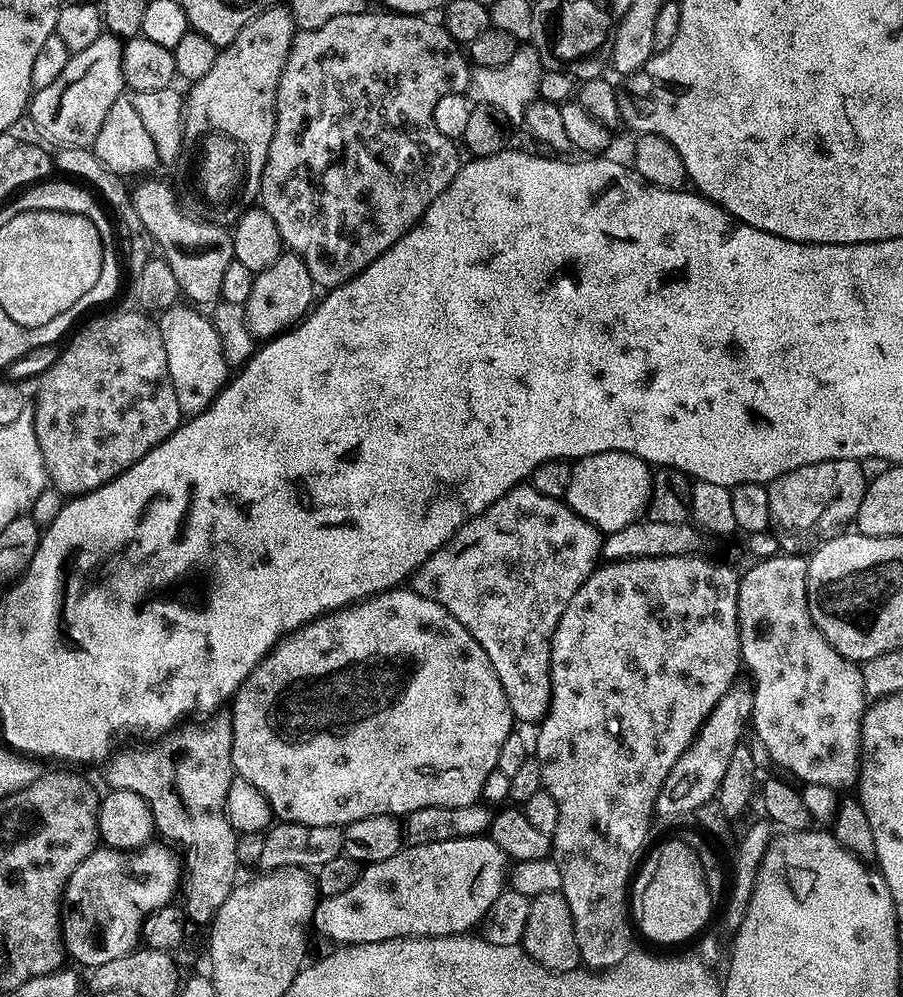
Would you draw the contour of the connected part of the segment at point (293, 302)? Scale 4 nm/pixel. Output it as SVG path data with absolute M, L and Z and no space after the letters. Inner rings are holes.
M281 251L274 263L256 273L254 290L250 290L250 298L243 305L253 337L271 338L288 331L313 307L312 291L312 275L306 268L306 262L296 252Z

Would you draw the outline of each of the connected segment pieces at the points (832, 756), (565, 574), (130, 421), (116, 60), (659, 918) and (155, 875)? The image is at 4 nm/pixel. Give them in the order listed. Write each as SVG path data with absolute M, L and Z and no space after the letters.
M781 554L774 558L757 560L751 565L753 568L748 573L740 576L738 586L738 602L736 603L736 613L740 623L740 659L743 667L752 671L752 680L756 683L756 688L752 692L753 704L750 719L752 725L756 727L756 736L764 743L766 751L772 755L772 760L776 764L781 764L788 772L793 772L804 784L817 783L819 786L826 786L835 790L842 790L857 783L860 779L862 767L862 749L860 746L860 731L864 725L864 713L866 711L866 697L864 695L864 683L860 673L861 665L854 660L847 660L830 642L826 642L824 635L816 629L814 622L810 618L808 609L808 561L800 554Z
M527 483L517 484L509 492L502 494L502 498L498 498L498 502L491 504L485 512L464 524L449 544L439 548L411 577L410 588L420 596L438 602L447 612L454 614L454 618L458 618L458 622L462 622L462 626L466 626L466 630L470 630L474 642L478 642L478 646L482 646L482 650L486 650L486 658L490 658L490 662L498 674L498 682L502 682L502 690L506 690L506 698L513 717L519 723L521 720L524 724L533 723L532 725L535 725L543 720L548 712L548 703L552 697L552 635L570 598L574 598L578 589L596 571L601 556L602 533L599 528L593 526L589 520L583 520L573 508L568 507L564 500L546 498L546 494L538 494L538 490L534 490Z
M116 310L113 316L100 316L90 321L45 370L40 380L40 393L36 396L34 415L36 437L48 468L49 481L65 497L93 492L134 466L134 462L161 444L182 423L159 323L140 310Z
M111 34L100 35L99 38L81 52L73 52L66 62L66 70L50 86L35 89L30 101L30 116L36 128L52 143L61 148L92 148L98 138L98 130L102 130L102 122L106 122L106 114L110 114L110 106L125 91L126 85L122 74L121 41Z
M676 838L662 841L646 856L630 885L631 907L640 911L634 916L639 935L641 932L646 939L653 940L656 944L680 944L683 940L698 935L703 930L704 923L706 928L713 919L714 908L714 901L706 886L702 862L698 862L698 854L694 854L694 850L683 839Z
M156 842L149 843L139 853L140 868L128 868L127 855L117 852L113 848L97 847L70 874L64 886L62 895L62 939L65 953L72 956L80 964L85 964L88 970L102 966L102 962L111 962L114 958L122 958L122 954L133 951L141 943L144 919L149 913L165 907L169 903L174 888L178 886L182 876L182 868L172 856L168 856L167 847L159 848Z

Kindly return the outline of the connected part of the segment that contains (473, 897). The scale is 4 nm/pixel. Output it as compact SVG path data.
M487 835L482 836L466 836L464 838L454 838L446 842L430 842L426 846L404 846L401 847L398 854L394 854L394 858L386 858L382 862L374 862L367 865L361 871L358 882L354 882L354 886L350 886L350 890L345 890L343 894L334 894L333 896L323 897L317 903L314 914L312 915L311 927L316 928L328 940L333 940L333 945L347 946L349 944L369 944L370 942L386 942L387 940L400 940L403 936L459 936L468 934L473 931L483 921L484 915L490 910L490 906L494 906L494 902L500 893L505 891L506 881L510 876L510 860L504 855L503 850L496 845Z

